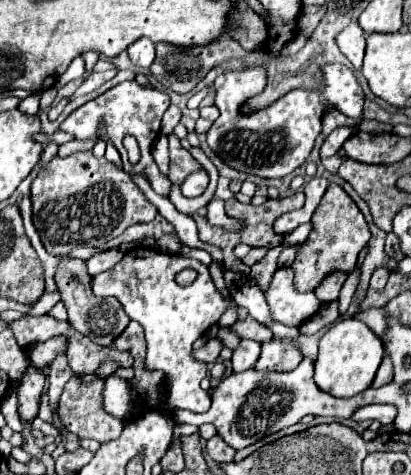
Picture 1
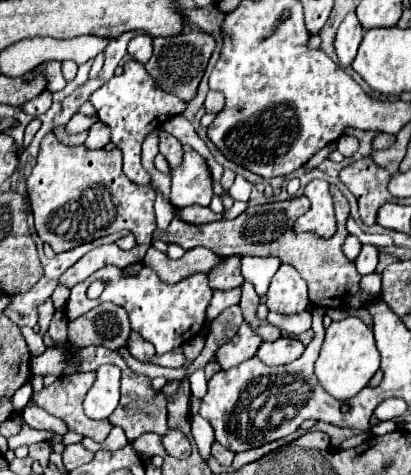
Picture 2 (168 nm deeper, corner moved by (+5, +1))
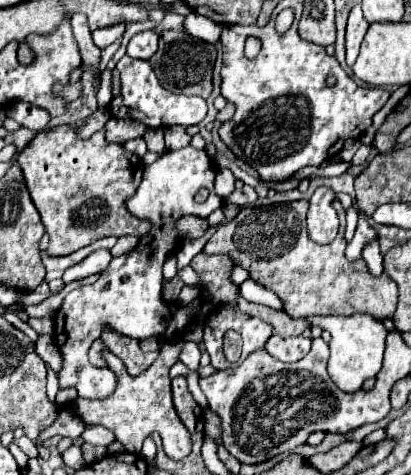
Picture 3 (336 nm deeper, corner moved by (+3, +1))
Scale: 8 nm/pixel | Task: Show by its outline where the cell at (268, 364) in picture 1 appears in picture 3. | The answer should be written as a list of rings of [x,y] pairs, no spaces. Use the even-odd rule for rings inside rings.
[[[271,335],[267,345],[265,345],[265,351],[279,361],[291,363],[291,361],[303,359],[309,353],[309,347],[311,347],[311,339],[305,339],[301,335],[299,337],[287,337],[287,339]]]

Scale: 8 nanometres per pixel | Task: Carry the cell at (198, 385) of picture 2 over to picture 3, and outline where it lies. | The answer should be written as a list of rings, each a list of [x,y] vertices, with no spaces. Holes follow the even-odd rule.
[[[185,341],[181,355],[179,355],[179,361],[183,361],[191,371],[197,371],[199,369],[199,347],[197,347],[197,343]]]

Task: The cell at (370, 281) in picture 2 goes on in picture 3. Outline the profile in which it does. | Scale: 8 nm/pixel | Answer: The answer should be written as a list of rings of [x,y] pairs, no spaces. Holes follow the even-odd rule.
[[[375,241],[371,247],[367,247],[365,253],[363,253],[363,257],[365,257],[365,263],[369,267],[369,273],[373,277],[379,277],[383,273],[383,257],[379,253],[379,243]]]

